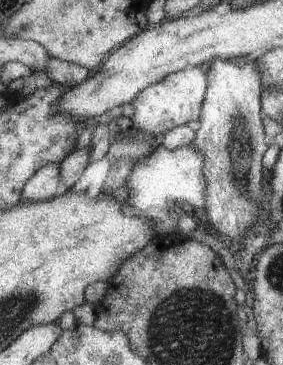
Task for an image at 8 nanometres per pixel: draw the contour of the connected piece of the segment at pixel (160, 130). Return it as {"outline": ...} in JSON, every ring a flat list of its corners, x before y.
{"outline":[[187,66,147,86,129,102,134,109,130,117,130,122,134,124,134,131,159,138,177,125,198,120,201,117,201,105,207,86,205,66]]}

